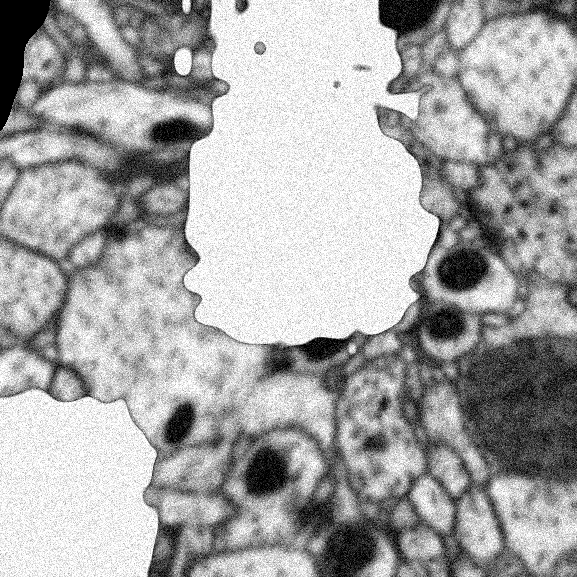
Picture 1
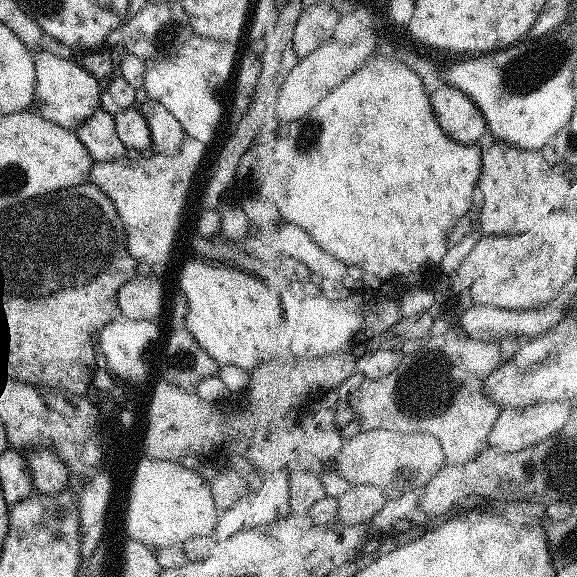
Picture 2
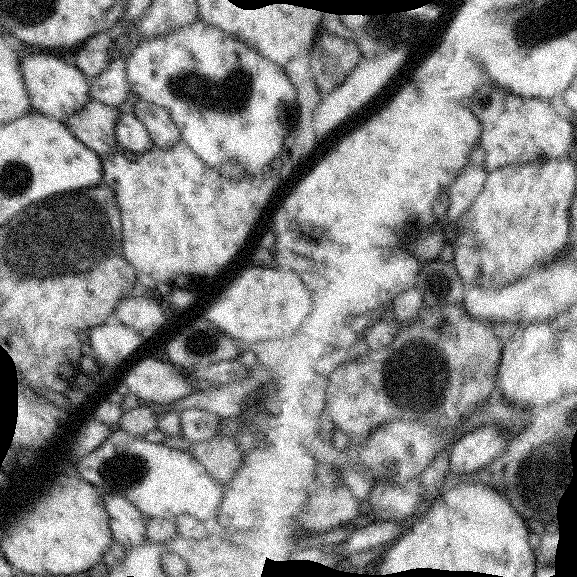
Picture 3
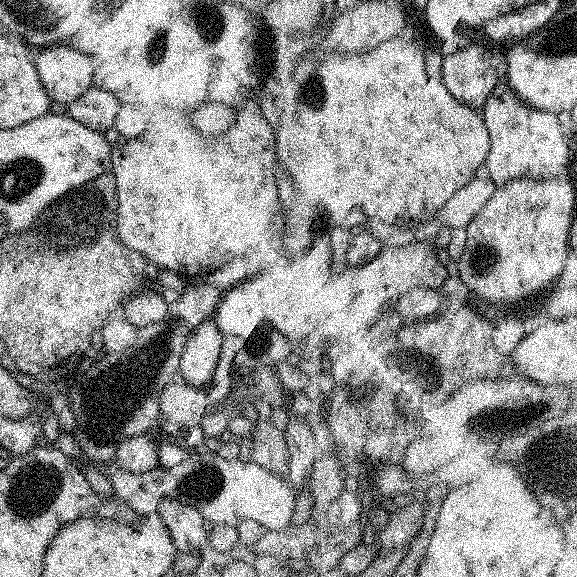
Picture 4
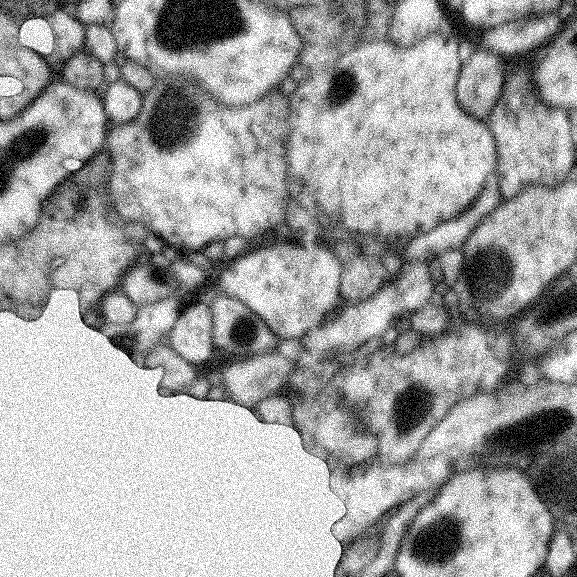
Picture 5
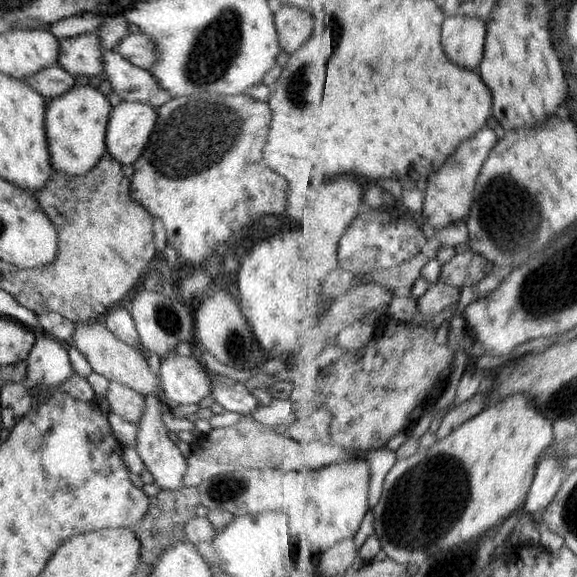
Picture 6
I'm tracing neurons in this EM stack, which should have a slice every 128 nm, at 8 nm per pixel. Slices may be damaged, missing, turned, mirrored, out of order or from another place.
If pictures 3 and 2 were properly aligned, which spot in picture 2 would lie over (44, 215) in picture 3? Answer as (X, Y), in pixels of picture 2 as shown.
(40, 218)

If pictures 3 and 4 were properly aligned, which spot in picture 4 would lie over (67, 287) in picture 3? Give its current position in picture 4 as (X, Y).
(68, 289)

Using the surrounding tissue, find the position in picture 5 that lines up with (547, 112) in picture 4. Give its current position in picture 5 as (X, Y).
(561, 126)

